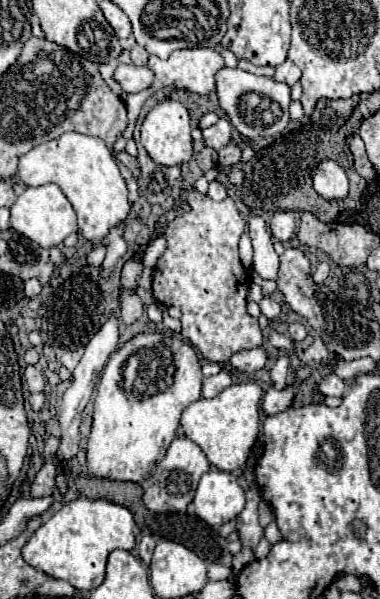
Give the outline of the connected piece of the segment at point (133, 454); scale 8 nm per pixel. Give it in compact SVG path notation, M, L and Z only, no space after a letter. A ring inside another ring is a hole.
M138 334L128 340L122 348L114 352L114 356L110 356L98 382L92 432L86 446L86 464L90 476L128 480L136 484L146 480L146 476L154 472L158 460L162 460L162 456L166 454L170 442L176 438L182 410L188 404L200 400L200 388L200 362L196 350L190 344L184 344L178 338L164 338L162 334ZM146 346L158 350L158 370L152 376L146 376L144 394L136 396L132 392L122 392L122 364L126 362L126 356Z

